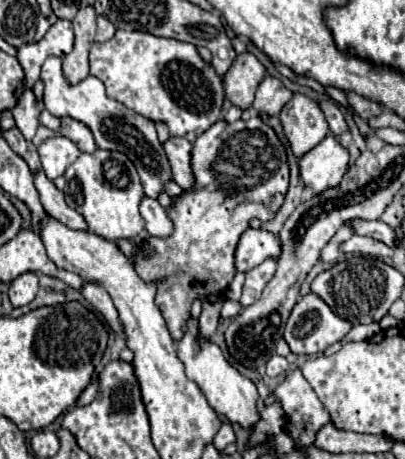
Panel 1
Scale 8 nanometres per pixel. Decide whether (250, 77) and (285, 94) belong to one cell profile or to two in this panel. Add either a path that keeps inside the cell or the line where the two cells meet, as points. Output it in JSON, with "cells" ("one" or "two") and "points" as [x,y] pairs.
{"cells":"two","points":[[252,108],[253,101],[255,100],[255,93],[257,87],[259,86],[259,83],[261,83],[261,81],[266,77],[266,74],[268,74]]}

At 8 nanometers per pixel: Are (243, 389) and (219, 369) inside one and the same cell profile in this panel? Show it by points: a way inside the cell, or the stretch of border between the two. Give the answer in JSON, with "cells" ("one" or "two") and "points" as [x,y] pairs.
{"cells":"one","points":[[244,388]]}

